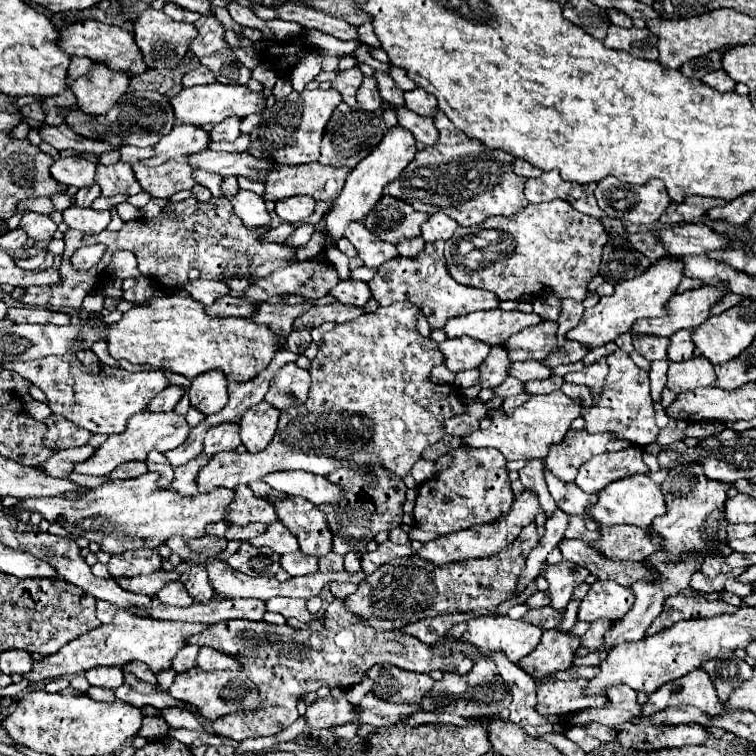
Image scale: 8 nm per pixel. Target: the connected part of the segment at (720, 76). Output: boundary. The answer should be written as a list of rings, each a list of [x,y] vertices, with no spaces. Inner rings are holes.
[[[719,69],[719,71],[711,73],[711,75],[705,75],[705,77],[703,77],[703,83],[707,83],[709,87],[713,87],[713,89],[717,89],[717,91],[721,91],[721,93],[735,91],[735,81],[733,81],[723,69]]]

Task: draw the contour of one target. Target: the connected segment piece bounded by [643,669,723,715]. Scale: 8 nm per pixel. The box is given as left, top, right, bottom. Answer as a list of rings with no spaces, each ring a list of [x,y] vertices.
[[[695,669],[689,675],[665,683],[663,687],[659,687],[659,691],[651,693],[649,703],[643,705],[643,715],[651,715],[665,707],[681,703],[693,705],[709,715],[717,715],[723,711],[709,673],[703,669]]]

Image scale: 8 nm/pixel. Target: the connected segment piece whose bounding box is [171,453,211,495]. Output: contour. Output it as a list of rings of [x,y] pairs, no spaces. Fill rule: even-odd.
[[[201,453],[195,459],[191,459],[189,463],[181,465],[181,467],[175,467],[175,479],[171,483],[171,489],[179,491],[179,495],[195,495],[195,493],[199,493],[197,475],[209,461],[211,461],[211,455]]]

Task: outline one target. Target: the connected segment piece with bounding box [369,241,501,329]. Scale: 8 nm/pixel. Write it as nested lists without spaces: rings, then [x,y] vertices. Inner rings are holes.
[[[445,241],[427,243],[425,251],[421,251],[417,257],[399,257],[391,259],[391,263],[383,263],[377,275],[369,281],[369,287],[379,305],[391,305],[397,301],[411,301],[419,305],[431,329],[443,329],[451,317],[467,315],[473,311],[497,309],[501,303],[495,293],[475,287],[465,287],[449,275],[445,263]]]

